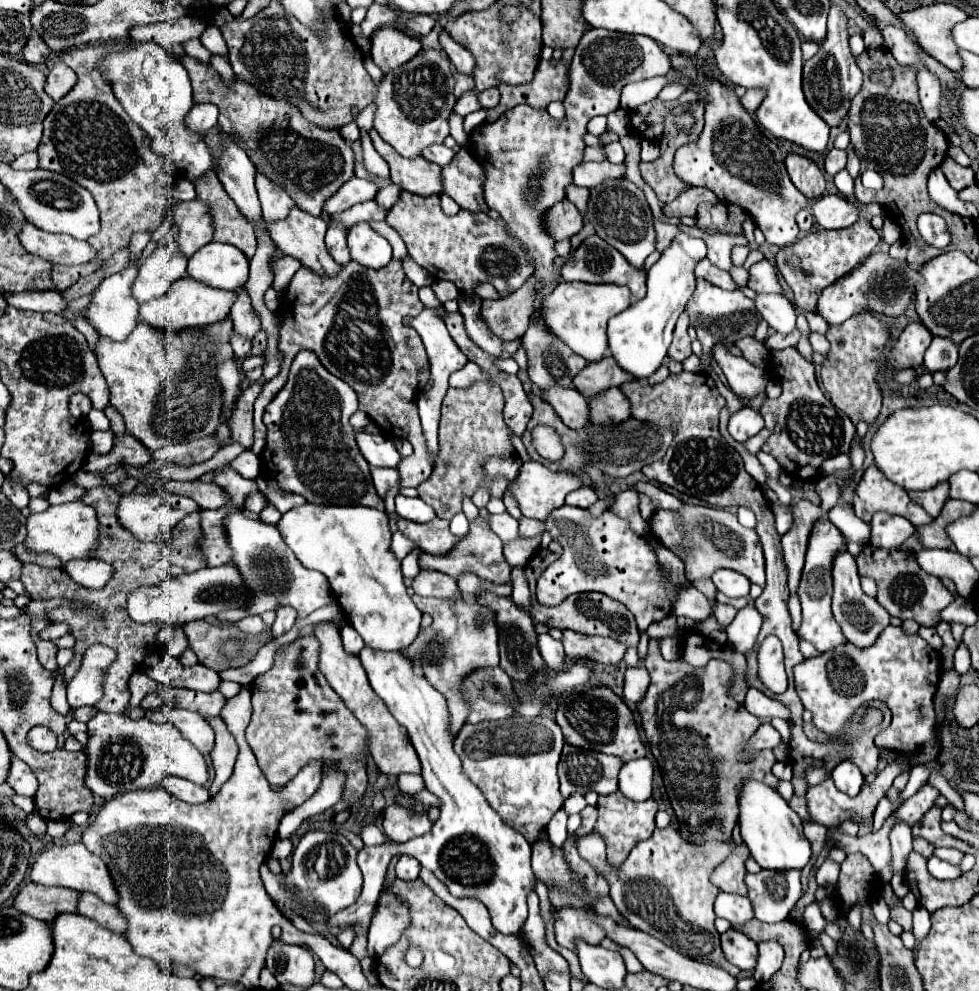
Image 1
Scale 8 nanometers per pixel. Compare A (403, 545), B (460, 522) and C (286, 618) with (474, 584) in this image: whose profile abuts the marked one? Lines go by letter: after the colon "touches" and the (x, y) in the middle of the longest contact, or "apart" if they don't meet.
A: apart
B: apart
C: apart

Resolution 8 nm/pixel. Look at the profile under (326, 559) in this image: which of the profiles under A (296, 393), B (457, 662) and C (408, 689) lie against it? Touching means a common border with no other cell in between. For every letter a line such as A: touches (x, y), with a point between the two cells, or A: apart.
A: touches (345, 505)
B: touches (415, 604)
C: touches (382, 650)

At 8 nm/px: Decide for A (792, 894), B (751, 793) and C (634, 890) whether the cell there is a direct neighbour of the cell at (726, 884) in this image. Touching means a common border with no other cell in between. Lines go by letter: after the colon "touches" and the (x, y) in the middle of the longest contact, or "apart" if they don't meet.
A: touches (746, 885)
B: touches (747, 848)
C: touches (716, 867)

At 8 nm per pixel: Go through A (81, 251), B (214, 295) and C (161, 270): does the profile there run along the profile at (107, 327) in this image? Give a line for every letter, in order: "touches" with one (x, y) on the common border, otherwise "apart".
A: apart
B: touches (139, 313)
C: touches (131, 288)

